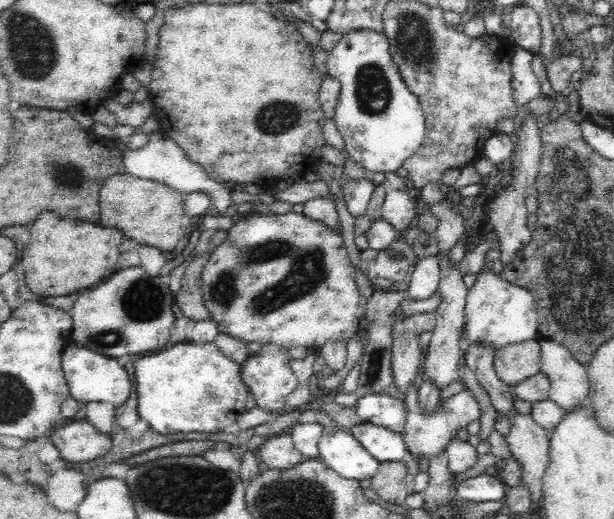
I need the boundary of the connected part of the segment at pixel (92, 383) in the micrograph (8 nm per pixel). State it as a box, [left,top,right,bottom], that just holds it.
[61,340,132,407]

